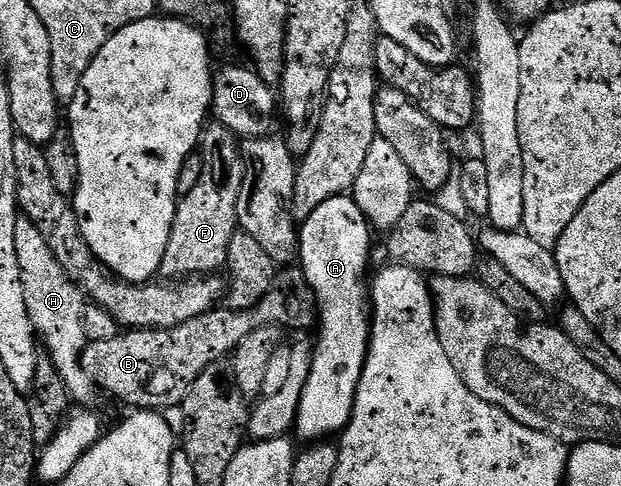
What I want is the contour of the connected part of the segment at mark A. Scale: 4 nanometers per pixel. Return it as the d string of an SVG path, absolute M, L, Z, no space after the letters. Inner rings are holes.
M347 194L338 196L337 198L329 198L329 202L321 202L321 206L317 206L317 210L313 210L313 214L309 214L302 221L299 228L299 255L298 263L303 269L305 278L309 282L309 286L315 291L315 301L319 303L319 314L317 317L317 333L319 332L319 341L314 341L313 355L311 358L311 369L309 370L309 378L305 382L305 390L301 394L301 406L297 410L297 418L295 419L294 431L299 432L299 436L303 442L323 442L328 438L334 437L336 434L342 433L351 421L353 414L353 406L355 405L355 395L357 394L357 386L361 382L361 374L363 367L367 361L367 347L371 344L371 317L372 309L369 307L369 284L363 281L367 276L367 259L371 256L371 232L372 225L367 219L367 215L359 209L357 202Z

